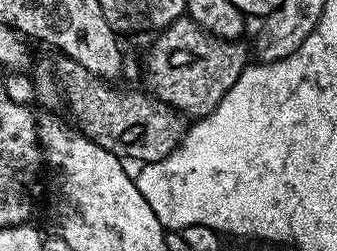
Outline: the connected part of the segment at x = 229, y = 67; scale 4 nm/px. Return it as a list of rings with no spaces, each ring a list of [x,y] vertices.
[[[187,17],[174,20],[153,39],[144,59],[143,86],[185,117],[203,117],[213,111],[250,63],[250,51],[243,42],[214,37]]]

